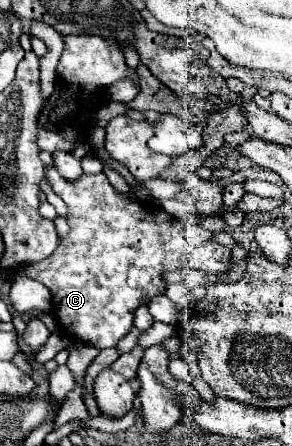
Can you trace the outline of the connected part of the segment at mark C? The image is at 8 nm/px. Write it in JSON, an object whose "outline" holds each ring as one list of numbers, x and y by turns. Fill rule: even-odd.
{"outline":[[51,166,47,168,49,182,53,184,55,194,67,204,67,224,69,234,59,240,57,250,31,266,21,268,17,274,29,276,31,280,37,280,45,284,51,290,53,302,55,302,55,316,61,324,63,332,67,336,75,336,97,350,115,348,117,342,133,328,133,316,135,310,141,304,147,304,153,296,163,294,169,284,185,284,191,289,204,286,200,284,198,273,223,274,231,270,231,250,217,244,213,240,213,234,201,228,199,224,187,224,183,226,175,216,167,216,165,210,161,210,155,202,129,202,121,198,113,186,109,184,107,176,95,174,87,176,83,174,77,182,63,182,63,178,57,174,57,170],[181,270,185,274,183,282,165,282,165,272,177,272]]}

